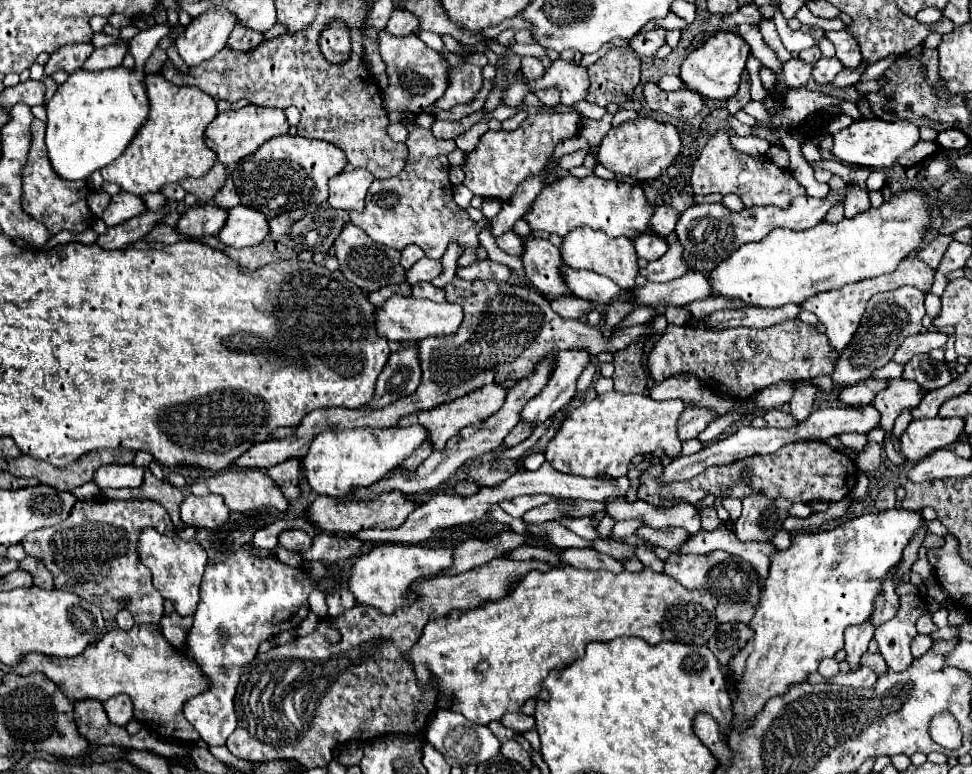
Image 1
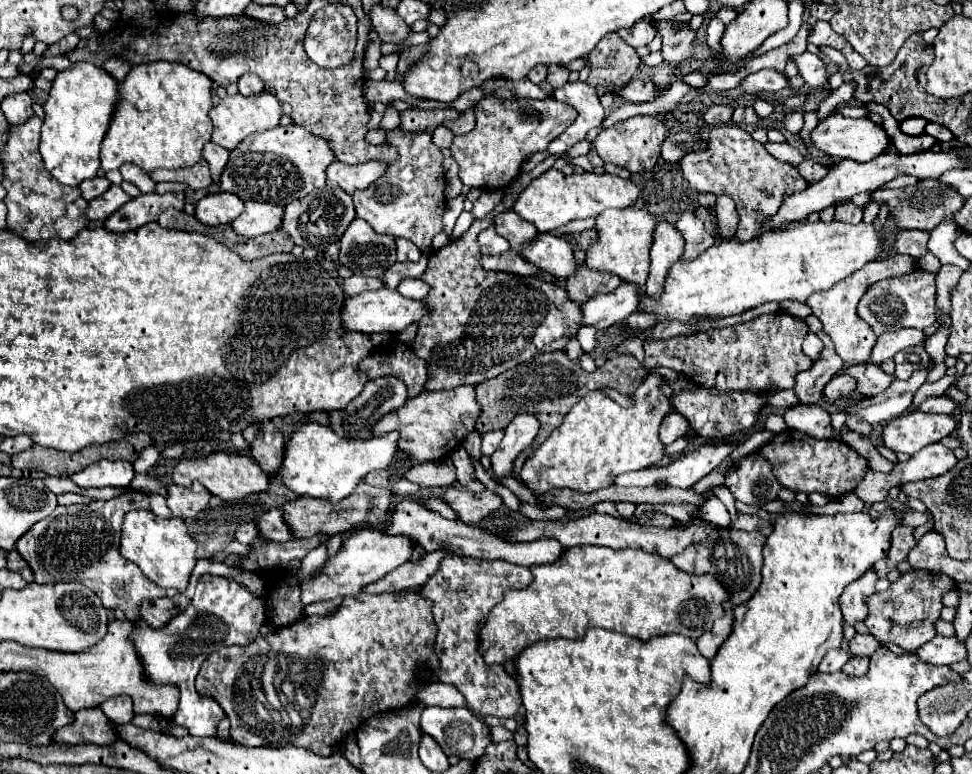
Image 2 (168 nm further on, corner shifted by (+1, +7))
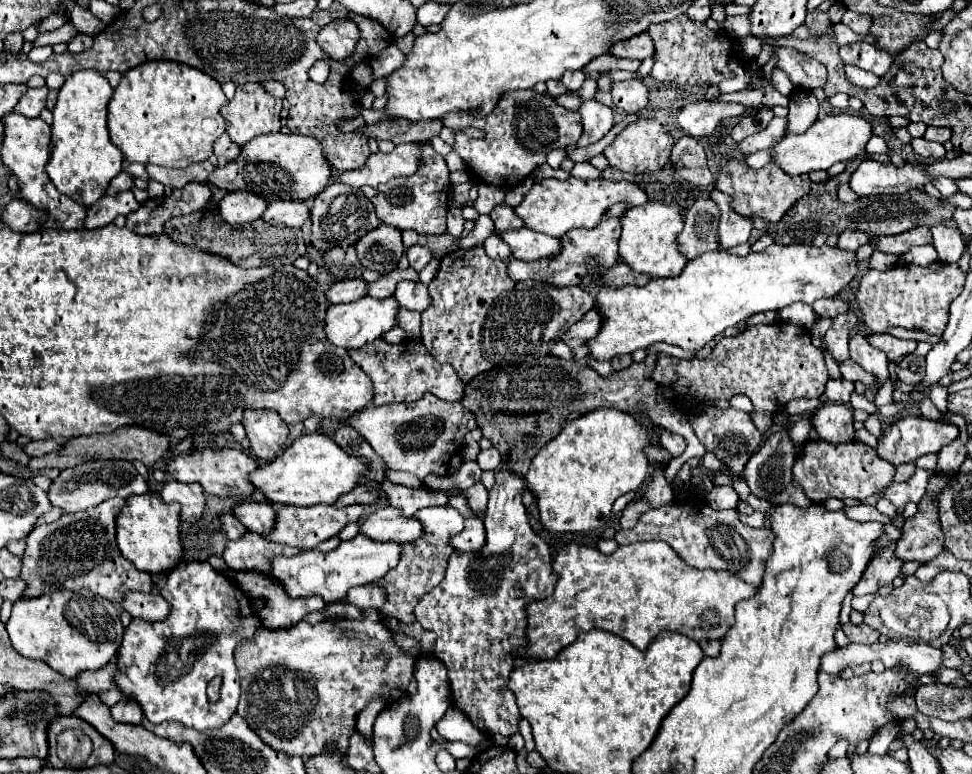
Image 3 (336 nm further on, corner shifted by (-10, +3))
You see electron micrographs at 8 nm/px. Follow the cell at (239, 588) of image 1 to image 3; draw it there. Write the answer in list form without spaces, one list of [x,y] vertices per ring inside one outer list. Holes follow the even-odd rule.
[[[205,561],[181,563],[179,569],[167,575],[159,593],[171,603],[173,611],[159,623],[131,621],[123,635],[115,685],[137,699],[151,723],[177,721],[197,731],[219,729],[231,719],[239,701],[233,649],[237,643],[253,639],[257,629],[261,629],[261,619],[239,585],[227,581],[223,573]],[[213,677],[223,677],[221,699],[217,703],[211,703],[205,693]]]

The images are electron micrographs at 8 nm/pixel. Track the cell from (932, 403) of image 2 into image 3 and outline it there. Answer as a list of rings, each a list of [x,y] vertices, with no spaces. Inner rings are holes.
[[[923,399],[923,401],[919,403],[919,411],[921,411],[921,417],[927,417],[927,419],[931,419],[931,421],[941,421],[941,413],[939,413],[939,409],[931,403],[931,399]]]

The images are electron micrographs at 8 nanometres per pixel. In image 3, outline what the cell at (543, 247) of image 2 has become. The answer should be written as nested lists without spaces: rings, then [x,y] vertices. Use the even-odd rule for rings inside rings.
[[[517,229],[499,233],[503,241],[511,247],[511,253],[515,259],[521,261],[537,261],[537,259],[553,259],[563,251],[563,245],[559,239],[549,237],[545,233],[537,233],[533,229]]]

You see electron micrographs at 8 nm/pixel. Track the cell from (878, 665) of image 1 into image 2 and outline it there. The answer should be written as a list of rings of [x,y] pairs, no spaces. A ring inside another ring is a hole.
[[[856,633],[852,637],[852,641],[850,641],[850,651],[854,655],[858,655],[858,657],[872,657],[878,647],[880,647],[880,643],[872,635],[860,635],[860,633]]]

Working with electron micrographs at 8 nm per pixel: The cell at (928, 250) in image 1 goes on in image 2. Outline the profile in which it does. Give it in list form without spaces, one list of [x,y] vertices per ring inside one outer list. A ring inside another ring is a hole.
[[[918,229],[898,231],[892,249],[894,249],[896,253],[906,253],[906,255],[910,255],[910,257],[914,257],[914,259],[920,259],[922,255],[928,253],[928,249],[926,249],[928,237],[930,237],[928,231],[918,231]]]

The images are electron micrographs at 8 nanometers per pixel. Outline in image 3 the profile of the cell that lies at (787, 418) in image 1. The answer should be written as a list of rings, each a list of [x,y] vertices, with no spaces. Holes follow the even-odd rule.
[[[825,403],[811,415],[811,427],[823,441],[853,441],[853,407],[841,403]]]

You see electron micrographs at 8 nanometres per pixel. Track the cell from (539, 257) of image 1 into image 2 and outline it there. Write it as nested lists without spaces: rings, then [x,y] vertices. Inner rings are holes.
[[[512,209],[506,211],[506,213],[496,215],[496,219],[494,219],[494,229],[496,229],[502,237],[508,239],[508,243],[512,245],[512,249],[514,249],[516,253],[520,253],[520,247],[522,247],[524,243],[532,241],[532,239],[538,235],[536,227],[532,227],[532,223],[528,223],[528,221],[524,221],[520,215],[516,215]]]

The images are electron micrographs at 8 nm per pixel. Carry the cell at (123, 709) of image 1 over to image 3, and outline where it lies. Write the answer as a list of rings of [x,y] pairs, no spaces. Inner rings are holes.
[[[121,699],[119,703],[115,703],[111,707],[111,715],[119,723],[139,725],[141,717],[143,717],[143,709],[141,709],[141,705],[137,701],[125,701],[125,699]]]

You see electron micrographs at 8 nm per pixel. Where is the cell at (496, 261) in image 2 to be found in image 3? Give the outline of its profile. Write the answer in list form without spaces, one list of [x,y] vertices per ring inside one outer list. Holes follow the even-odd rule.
[[[603,215],[603,221],[593,227],[593,229],[571,229],[561,237],[563,243],[563,253],[555,259],[547,261],[519,261],[511,259],[507,265],[507,273],[519,281],[519,279],[535,279],[549,283],[553,287],[569,287],[569,285],[579,285],[585,275],[595,275],[599,277],[603,271],[609,269],[609,265],[615,265],[619,261],[617,255],[617,241],[619,241],[621,225],[619,219],[611,219]]]

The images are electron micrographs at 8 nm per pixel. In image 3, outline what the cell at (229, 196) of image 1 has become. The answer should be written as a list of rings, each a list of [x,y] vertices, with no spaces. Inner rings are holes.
[[[223,133],[213,145],[215,165],[227,165],[227,163],[235,161],[239,157],[239,153],[241,153],[241,149],[227,137],[227,133]]]

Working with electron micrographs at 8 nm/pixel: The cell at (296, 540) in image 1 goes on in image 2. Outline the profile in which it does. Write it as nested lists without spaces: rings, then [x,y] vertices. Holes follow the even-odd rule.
[[[268,509],[262,517],[256,519],[256,525],[260,529],[260,535],[270,541],[288,541],[292,539],[290,527],[282,521],[280,509]]]

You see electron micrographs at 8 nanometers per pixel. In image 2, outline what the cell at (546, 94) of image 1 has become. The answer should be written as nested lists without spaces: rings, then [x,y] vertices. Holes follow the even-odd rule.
[[[552,65],[552,67],[548,67],[548,83],[554,87],[554,89],[558,89],[558,87],[562,87],[562,85],[566,85],[568,83],[568,75],[570,75],[570,71],[566,69],[566,67],[556,67],[556,65]]]

